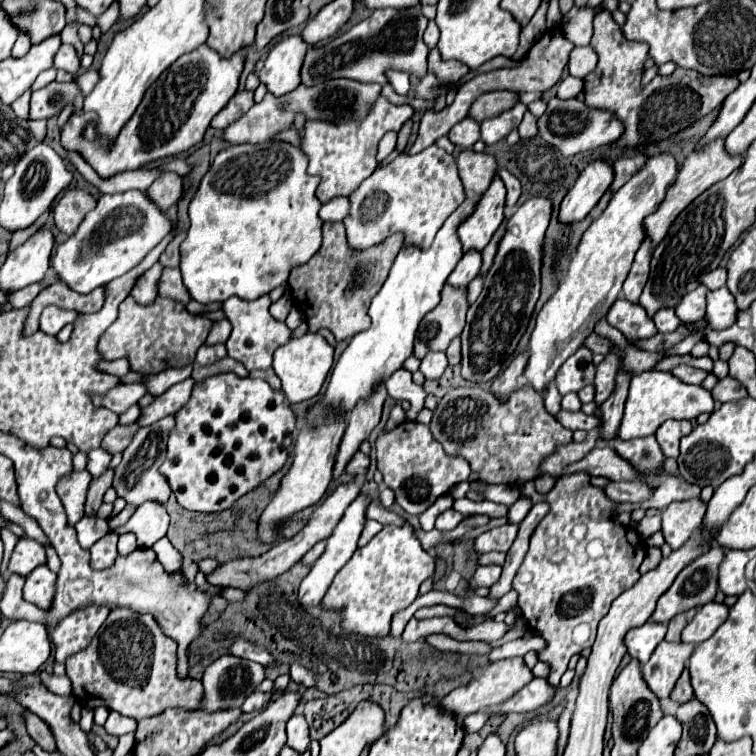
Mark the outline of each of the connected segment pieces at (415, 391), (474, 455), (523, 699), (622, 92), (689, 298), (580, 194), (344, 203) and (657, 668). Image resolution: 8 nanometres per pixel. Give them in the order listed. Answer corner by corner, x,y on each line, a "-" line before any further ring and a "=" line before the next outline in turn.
398,369
386,379
386,391
396,401
408,401
410,409
406,411
406,421
416,421
418,413
424,409
426,391
412,381
412,373
406,369
=
522,385
514,389
508,395
508,401
502,401
498,395
494,395
488,389
478,389
478,387
452,389
438,401
438,407
430,423
430,431
434,439
442,443
448,455
464,457
470,463
472,471
476,471
482,481
504,483
504,485
514,485
514,487
520,487
526,481
536,479
540,475
540,461
548,457
556,447
572,441
572,431
562,427
560,421
544,409
542,393
538,393
530,385
=
538,677
532,679
528,685
524,685
518,693
514,693
508,701
504,701
494,713
496,715
508,715
508,713
528,713
552,699
556,689
552,689
546,679
=
598,11
594,17
594,35
592,35
592,49
598,53
598,65
594,71
590,71
584,77
584,95
586,105
592,109
606,109
616,113
616,117
626,125
624,135
618,139
620,147
644,147
648,143
656,143
658,139
666,139
674,135
676,131
692,125
696,119
702,119
712,109
716,109
736,87
738,77
736,75
720,75
720,77
704,77
700,73
692,73
686,69
676,69
670,77
656,77
652,83
648,83
644,89
640,89
640,77
642,77
642,63
646,61
646,45
628,41
624,35
620,35
620,25
612,19
610,11
=
704,285
696,287
694,291
686,293
680,303
676,305
676,315
680,321
688,323
688,321
698,321
706,315
706,305
704,305
704,297
706,297
708,289
704,289
=
596,159
588,163
580,171
574,187
568,191
560,205
560,221
570,223
584,219
590,209
600,201
600,197
608,191
612,177
614,169
606,159
=
336,197
334,201
328,201
320,209
320,219
322,221
342,221
348,215
348,199
=
662,641
656,647
650,661
642,667
642,677
658,699
670,697
670,691
676,685
692,651
694,645
686,645
686,643

